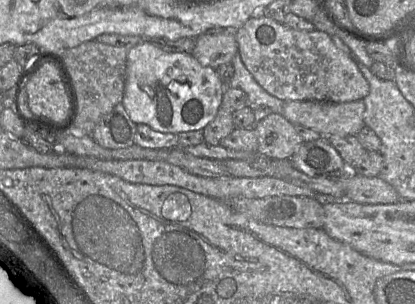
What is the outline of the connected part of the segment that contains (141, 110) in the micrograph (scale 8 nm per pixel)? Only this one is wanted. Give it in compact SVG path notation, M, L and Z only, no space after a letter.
M144 40L128 51L123 105L130 119L155 131L180 134L203 130L217 115L225 92L216 69L201 64L192 54L166 51L159 44Z

